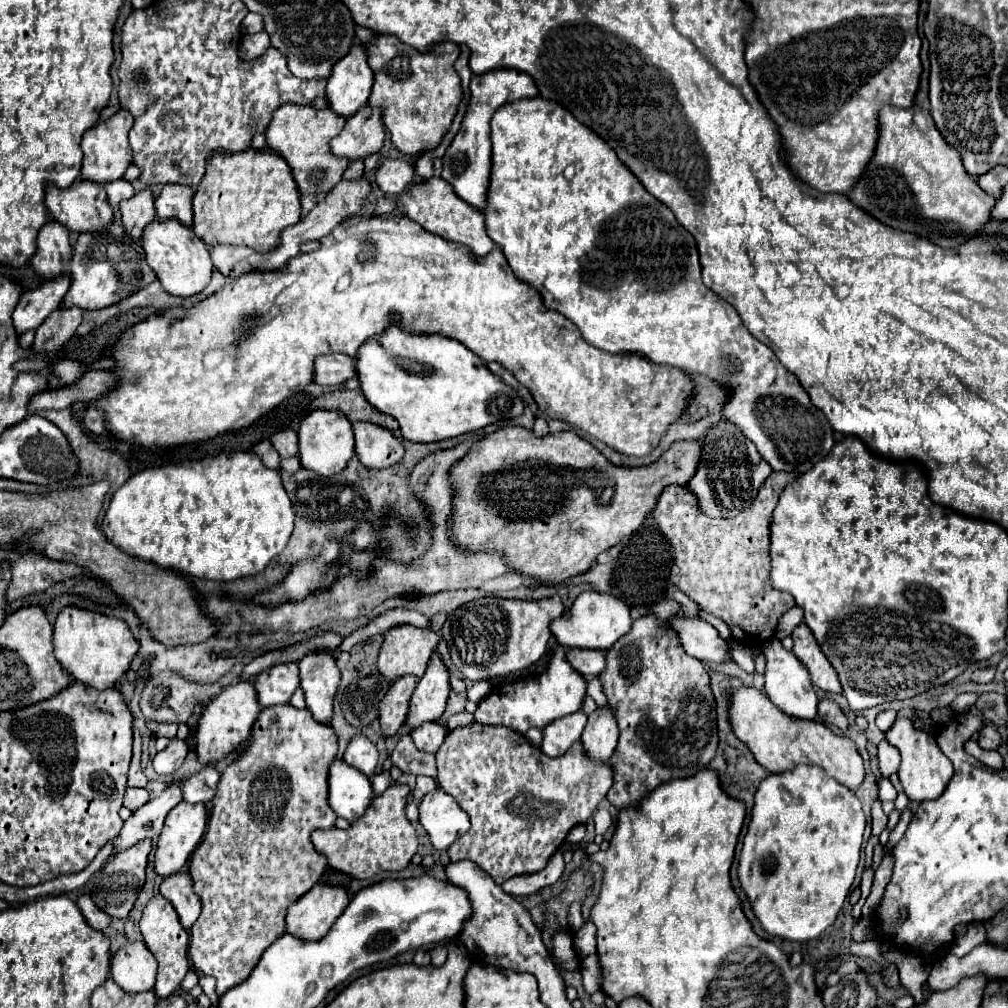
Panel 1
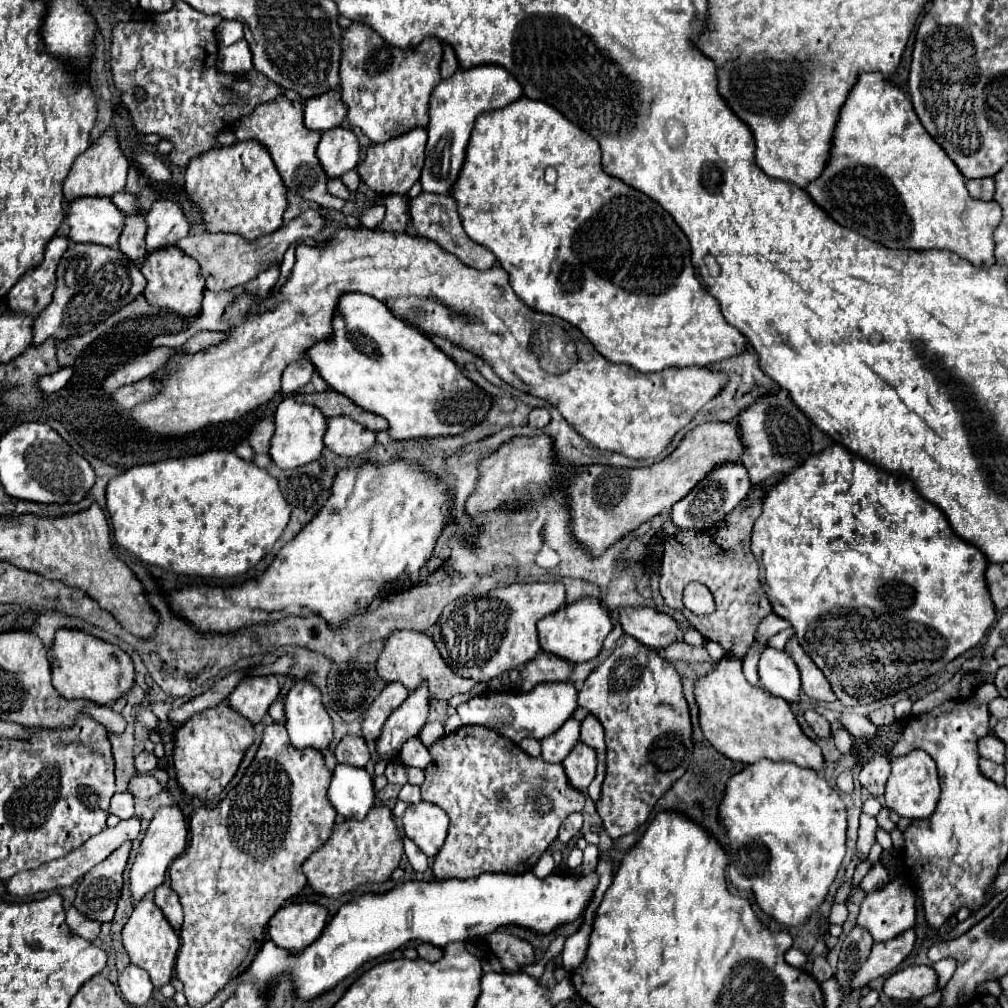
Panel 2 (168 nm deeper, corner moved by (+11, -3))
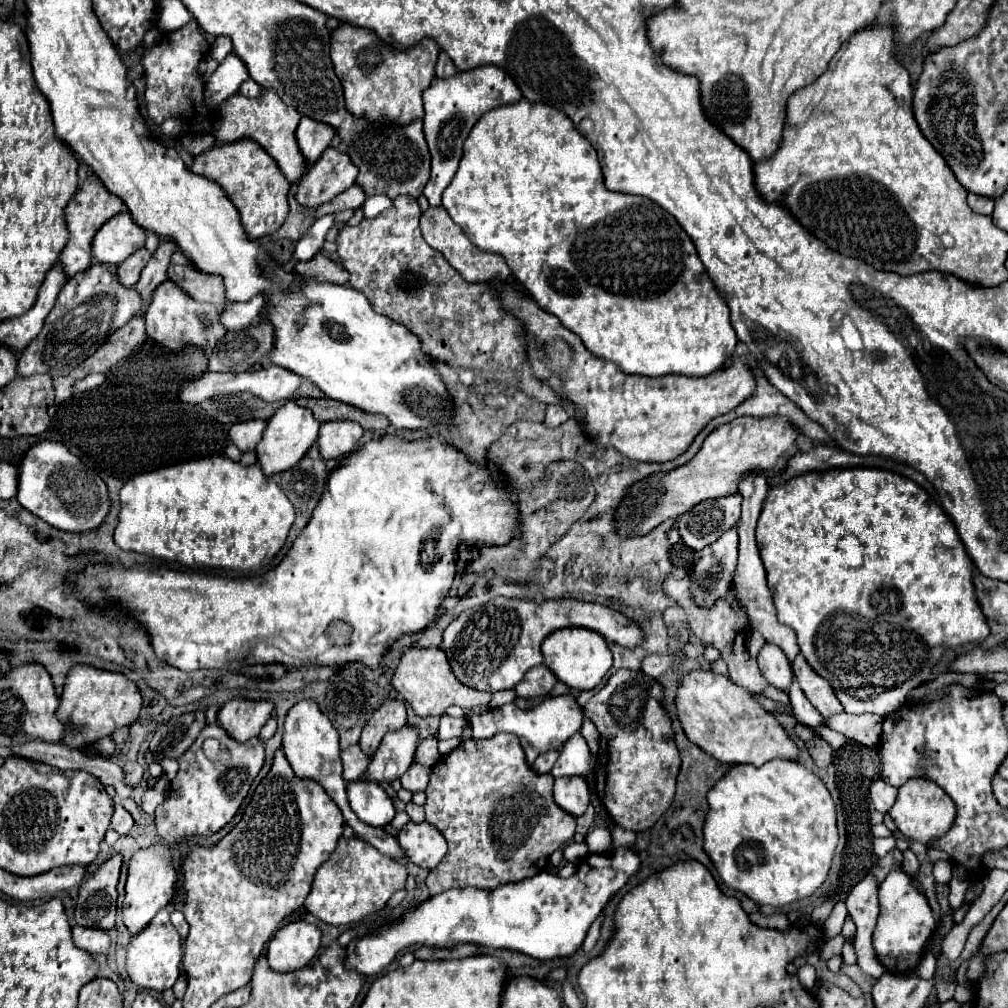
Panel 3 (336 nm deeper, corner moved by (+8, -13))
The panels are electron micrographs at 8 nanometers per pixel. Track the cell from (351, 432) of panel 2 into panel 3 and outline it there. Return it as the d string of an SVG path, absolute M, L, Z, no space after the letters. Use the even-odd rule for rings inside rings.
M353 421L321 423L319 439L317 439L319 455L323 459L345 457L359 445L361 437L363 437L363 429L359 427L359 423Z

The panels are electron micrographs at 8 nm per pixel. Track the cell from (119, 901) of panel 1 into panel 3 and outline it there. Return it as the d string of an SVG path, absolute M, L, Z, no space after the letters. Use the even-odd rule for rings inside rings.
M115 853L81 883L79 899L75 905L77 925L105 931L115 927L119 871L121 871L121 855Z

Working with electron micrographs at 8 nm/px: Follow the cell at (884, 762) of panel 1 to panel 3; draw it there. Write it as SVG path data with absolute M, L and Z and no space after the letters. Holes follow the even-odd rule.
M877 779L871 785L871 799L873 799L873 805L877 811L887 813L893 807L893 803L897 801L897 787Z

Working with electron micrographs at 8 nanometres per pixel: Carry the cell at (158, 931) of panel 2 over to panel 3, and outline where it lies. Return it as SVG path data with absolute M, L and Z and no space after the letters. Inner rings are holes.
M161 909L153 921L135 937L131 937L131 943L127 947L127 973L131 981L143 989L149 991L165 991L171 989L181 973L181 937L177 929L171 925L169 911Z

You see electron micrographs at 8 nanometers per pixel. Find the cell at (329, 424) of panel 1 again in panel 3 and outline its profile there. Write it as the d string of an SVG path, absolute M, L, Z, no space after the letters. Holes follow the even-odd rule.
M287 401L267 421L265 435L261 437L261 443L255 447L255 455L257 455L261 471L271 477L275 473L281 473L281 471L293 467L307 453L307 449L317 441L317 435L319 435L319 423L313 417L313 413L305 407L299 407L295 401Z

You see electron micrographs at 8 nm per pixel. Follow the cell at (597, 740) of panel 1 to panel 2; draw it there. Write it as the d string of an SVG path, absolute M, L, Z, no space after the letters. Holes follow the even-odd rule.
M578 741L578 745L570 751L566 761L562 761L572 787L586 791L586 787L596 775L596 759L596 749L586 745L584 741Z

